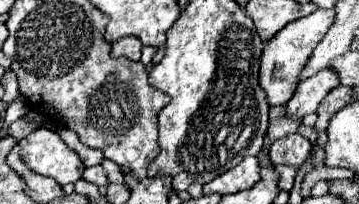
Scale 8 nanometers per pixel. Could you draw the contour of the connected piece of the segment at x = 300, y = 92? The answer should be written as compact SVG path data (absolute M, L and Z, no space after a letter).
M321 69L317 75L307 77L305 81L299 83L293 99L285 105L285 115L301 121L305 115L315 113L323 97L337 85L339 85L339 79L331 69Z

